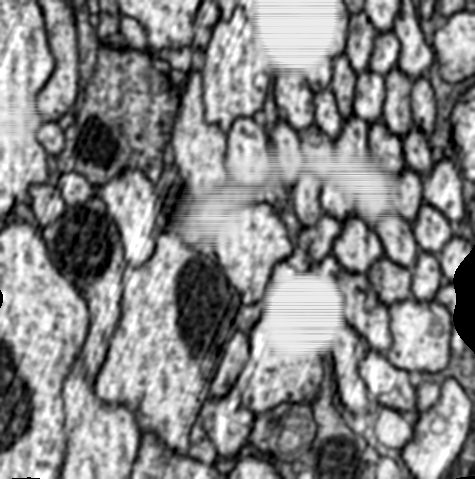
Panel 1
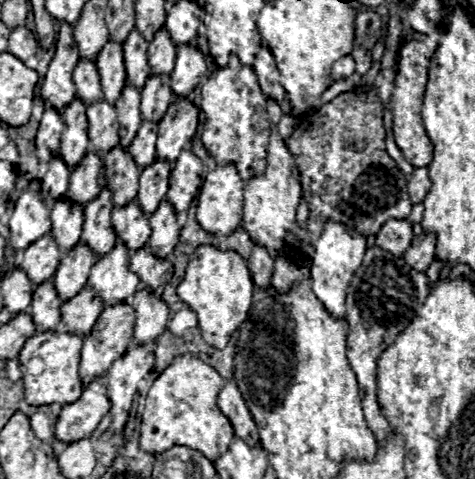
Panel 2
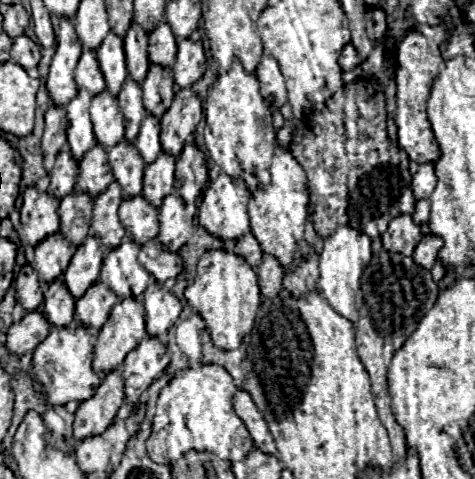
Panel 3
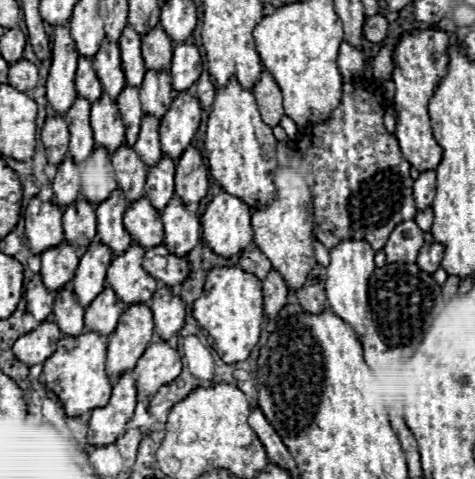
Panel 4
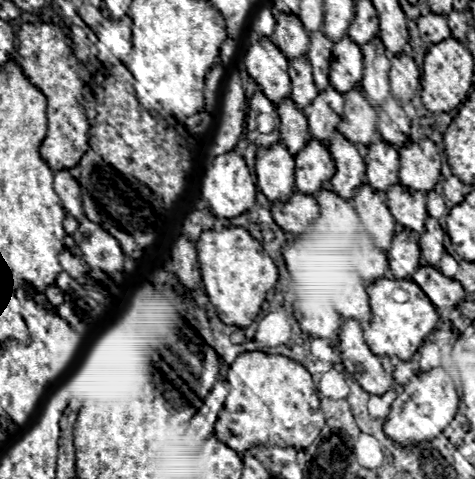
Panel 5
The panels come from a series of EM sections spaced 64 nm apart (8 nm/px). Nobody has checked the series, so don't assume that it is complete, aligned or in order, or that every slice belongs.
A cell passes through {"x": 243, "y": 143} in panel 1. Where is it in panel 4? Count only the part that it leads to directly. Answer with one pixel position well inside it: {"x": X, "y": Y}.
{"x": 227, "y": 226}

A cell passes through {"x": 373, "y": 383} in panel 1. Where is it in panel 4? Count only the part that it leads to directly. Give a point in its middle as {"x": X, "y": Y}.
{"x": 108, "y": 424}

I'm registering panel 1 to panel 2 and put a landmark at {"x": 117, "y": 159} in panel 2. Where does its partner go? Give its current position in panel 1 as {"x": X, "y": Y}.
{"x": 354, "y": 121}

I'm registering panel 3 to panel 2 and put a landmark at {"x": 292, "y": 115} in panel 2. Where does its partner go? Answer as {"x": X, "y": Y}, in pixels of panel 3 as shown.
{"x": 296, "y": 111}

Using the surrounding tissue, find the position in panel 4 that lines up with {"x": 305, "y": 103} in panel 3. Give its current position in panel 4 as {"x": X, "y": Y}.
{"x": 304, "y": 109}

